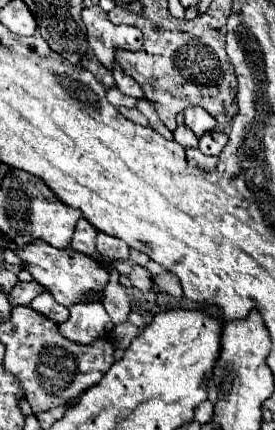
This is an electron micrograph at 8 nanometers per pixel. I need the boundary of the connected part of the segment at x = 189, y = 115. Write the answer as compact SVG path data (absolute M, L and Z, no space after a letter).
M189 106L185 108L183 114L185 114L185 126L189 126L195 132L195 136L203 136L207 130L215 130L217 126L215 118L199 106Z

